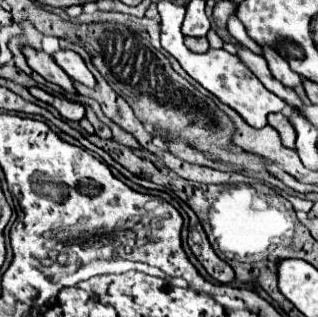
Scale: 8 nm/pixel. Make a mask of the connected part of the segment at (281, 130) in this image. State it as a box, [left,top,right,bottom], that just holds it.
[268,112,296,148]

